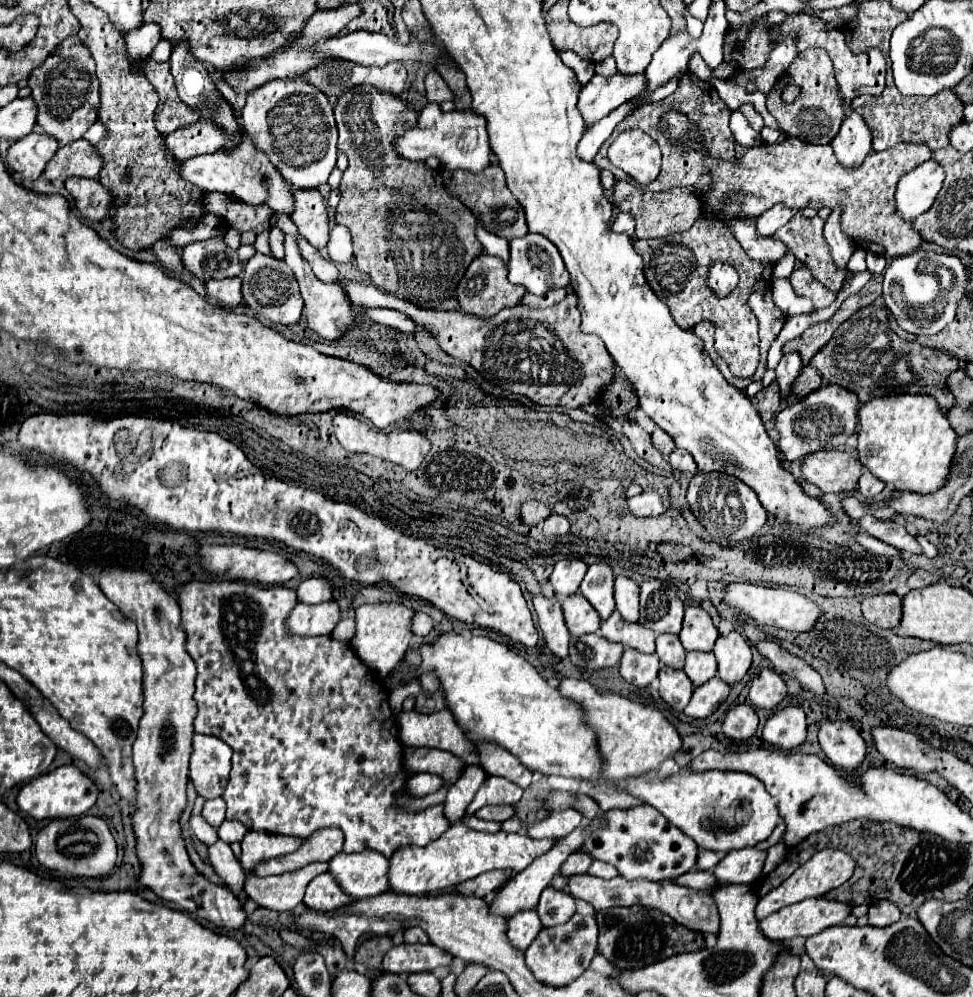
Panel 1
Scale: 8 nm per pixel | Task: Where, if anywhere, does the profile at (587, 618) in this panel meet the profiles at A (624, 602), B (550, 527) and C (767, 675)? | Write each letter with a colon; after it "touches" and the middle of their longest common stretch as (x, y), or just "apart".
A: apart
B: apart
C: apart

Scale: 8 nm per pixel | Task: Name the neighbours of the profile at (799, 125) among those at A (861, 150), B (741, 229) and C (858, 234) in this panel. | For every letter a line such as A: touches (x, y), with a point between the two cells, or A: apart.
A: touches (838, 130)
B: apart
C: touches (806, 142)

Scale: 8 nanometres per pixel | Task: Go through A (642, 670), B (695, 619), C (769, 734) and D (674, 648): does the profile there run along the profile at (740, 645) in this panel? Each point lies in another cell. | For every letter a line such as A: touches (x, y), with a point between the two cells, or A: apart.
A: apart
B: touches (714, 643)
C: apart
D: apart

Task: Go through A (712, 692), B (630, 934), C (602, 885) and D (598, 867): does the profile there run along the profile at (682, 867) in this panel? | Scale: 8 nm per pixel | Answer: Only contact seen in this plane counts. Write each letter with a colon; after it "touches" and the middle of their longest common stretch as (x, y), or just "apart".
A: apart
B: apart
C: touches (644, 878)
D: touches (608, 863)

